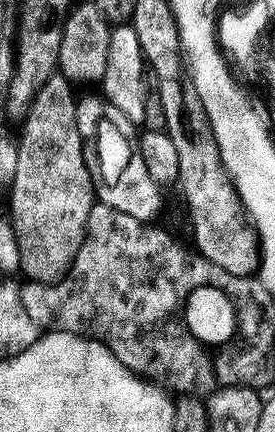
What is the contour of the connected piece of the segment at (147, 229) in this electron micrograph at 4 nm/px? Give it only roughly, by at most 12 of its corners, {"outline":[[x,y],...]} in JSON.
{"outline":[[95,201],[39,328],[179,391],[244,342],[216,267]]}

